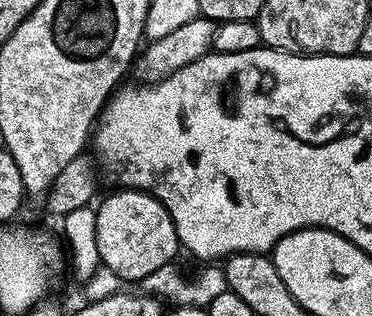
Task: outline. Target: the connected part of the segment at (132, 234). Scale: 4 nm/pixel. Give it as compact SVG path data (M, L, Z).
M115 189L96 210L97 248L102 266L117 273L120 281L135 279L141 281L149 277L161 265L172 262L181 248L173 217L159 199L145 191Z

